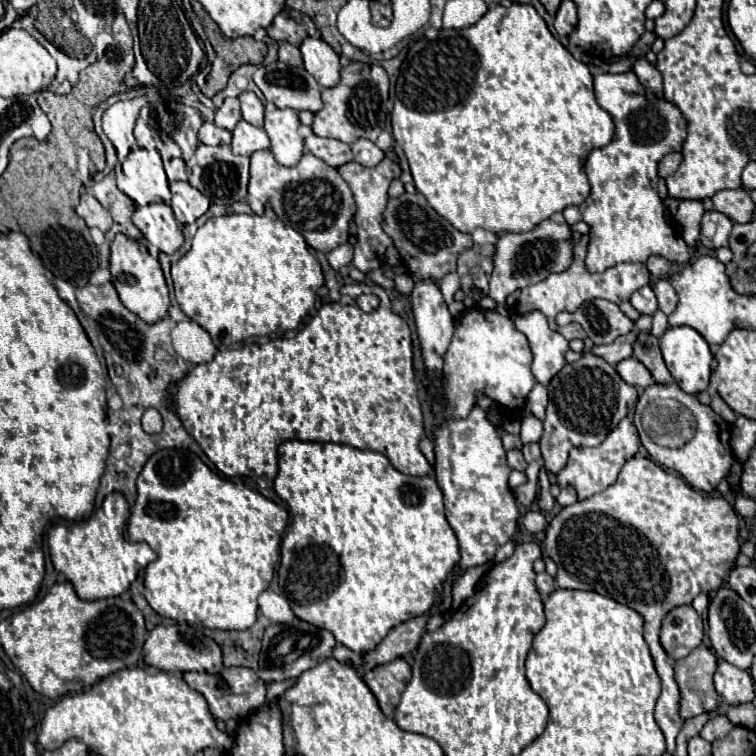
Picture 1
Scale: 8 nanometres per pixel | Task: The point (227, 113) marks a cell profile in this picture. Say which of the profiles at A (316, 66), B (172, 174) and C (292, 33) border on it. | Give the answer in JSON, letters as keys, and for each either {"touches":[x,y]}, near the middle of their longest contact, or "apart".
{"A":"apart","B":"apart","C":"apart"}

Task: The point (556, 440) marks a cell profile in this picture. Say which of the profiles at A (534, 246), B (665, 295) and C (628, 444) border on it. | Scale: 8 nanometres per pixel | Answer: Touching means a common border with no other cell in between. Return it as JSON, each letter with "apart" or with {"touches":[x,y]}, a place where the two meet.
{"A":"apart","B":"apart","C":{"touches":[589,446]}}

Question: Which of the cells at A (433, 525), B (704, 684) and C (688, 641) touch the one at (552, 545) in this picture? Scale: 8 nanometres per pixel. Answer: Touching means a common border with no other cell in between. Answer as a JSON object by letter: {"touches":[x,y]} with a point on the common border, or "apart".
{"A":"apart","B":{"touches":[678,691]},"C":{"touches":[660,629]}}

